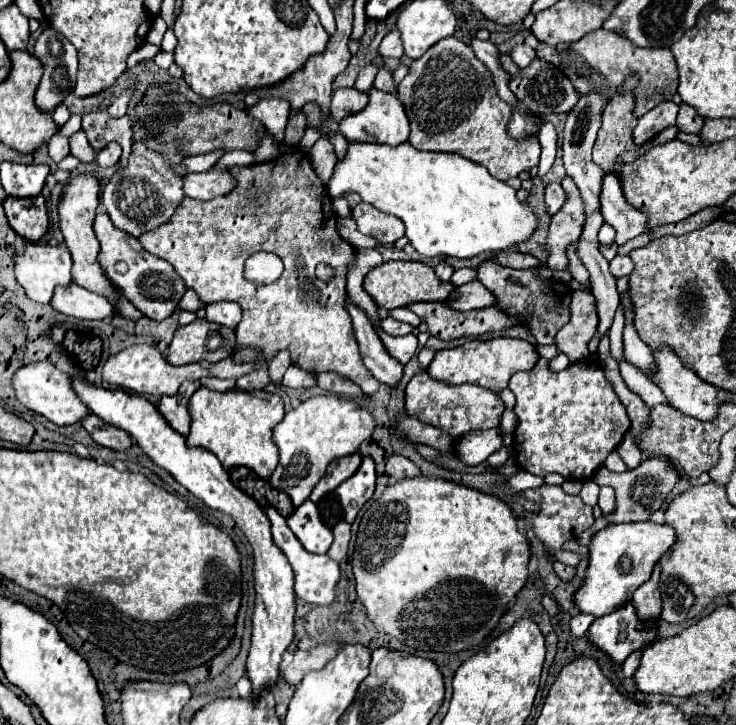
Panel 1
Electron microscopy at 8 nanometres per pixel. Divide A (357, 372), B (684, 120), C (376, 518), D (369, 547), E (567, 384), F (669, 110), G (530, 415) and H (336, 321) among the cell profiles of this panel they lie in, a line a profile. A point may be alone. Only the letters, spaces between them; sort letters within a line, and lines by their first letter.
A H
B
C D
E G
F

